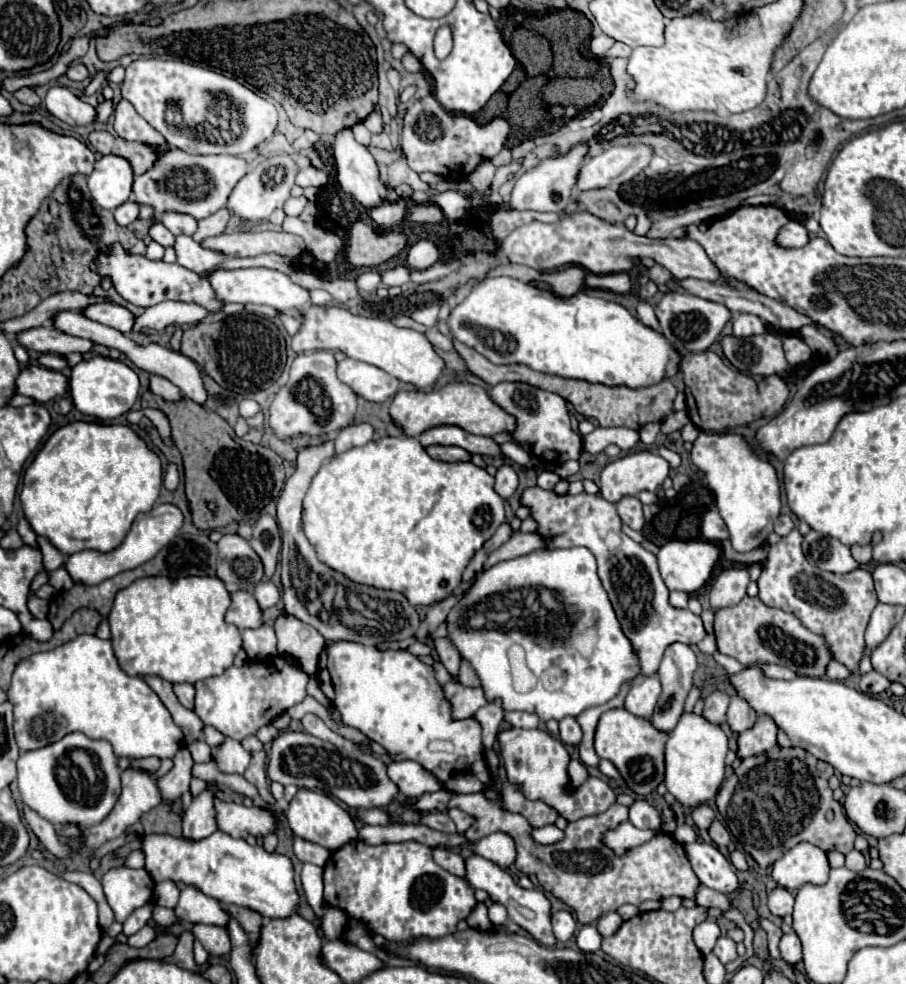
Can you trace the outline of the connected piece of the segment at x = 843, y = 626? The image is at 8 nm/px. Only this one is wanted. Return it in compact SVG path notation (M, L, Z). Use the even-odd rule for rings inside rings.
M793 529L789 535L781 537L777 545L771 545L767 561L763 563L759 585L759 599L783 611L789 611L801 619L801 623L813 633L825 635L835 659L849 669L855 669L863 657L865 647L865 629L871 617L871 611L877 605L877 595L873 589L871 573L863 567L853 573L829 573L821 571L805 559L801 551L803 535L799 529Z

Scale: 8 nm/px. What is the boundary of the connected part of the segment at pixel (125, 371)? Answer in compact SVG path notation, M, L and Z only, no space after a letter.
M97 355L97 357L81 361L79 365L75 365L71 369L69 389L71 389L71 399L73 399L73 405L77 407L77 411L97 417L101 421L111 421L123 413L127 413L133 407L133 403L137 401L139 377L125 363L115 361L111 357Z

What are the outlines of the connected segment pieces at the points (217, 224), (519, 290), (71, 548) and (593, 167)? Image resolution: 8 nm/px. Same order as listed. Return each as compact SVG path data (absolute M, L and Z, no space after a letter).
M227 207L219 209L217 213L213 213L213 215L211 215L211 217L207 217L207 219L197 221L195 241L197 241L197 243L201 243L201 241L203 241L203 239L207 239L207 237L221 235L221 233L223 233L223 229L225 229L225 225L227 225L227 221L229 221L229 209L227 209Z
M489 277L475 285L469 297L451 311L449 327L457 341L465 343L497 365L525 363L535 371L583 379L589 383L603 383L609 387L625 385L629 389L639 389L645 385L657 385L663 381L663 377L671 379L681 369L681 353L659 331L637 321L623 305L589 297L581 291L573 297L559 297L513 277Z
M73 421L59 427L33 457L31 465L25 469L21 505L31 529L37 535L47 537L65 555L83 549L97 549L105 553L115 549L123 541L137 513L145 513L155 505L161 485L161 459L129 425Z
M619 145L605 153L591 157L579 173L577 189L589 191L597 187L611 187L615 183L627 183L639 175L653 159L649 145Z

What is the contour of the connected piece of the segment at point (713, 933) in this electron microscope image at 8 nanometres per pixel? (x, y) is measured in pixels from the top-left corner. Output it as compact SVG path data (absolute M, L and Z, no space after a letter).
M703 921L703 923L699 923L699 925L693 929L695 945L699 947L699 951L701 951L703 955L707 955L707 953L713 951L713 945L715 945L715 941L719 939L719 935L721 935L721 931L719 931L719 927L717 927L715 921Z

